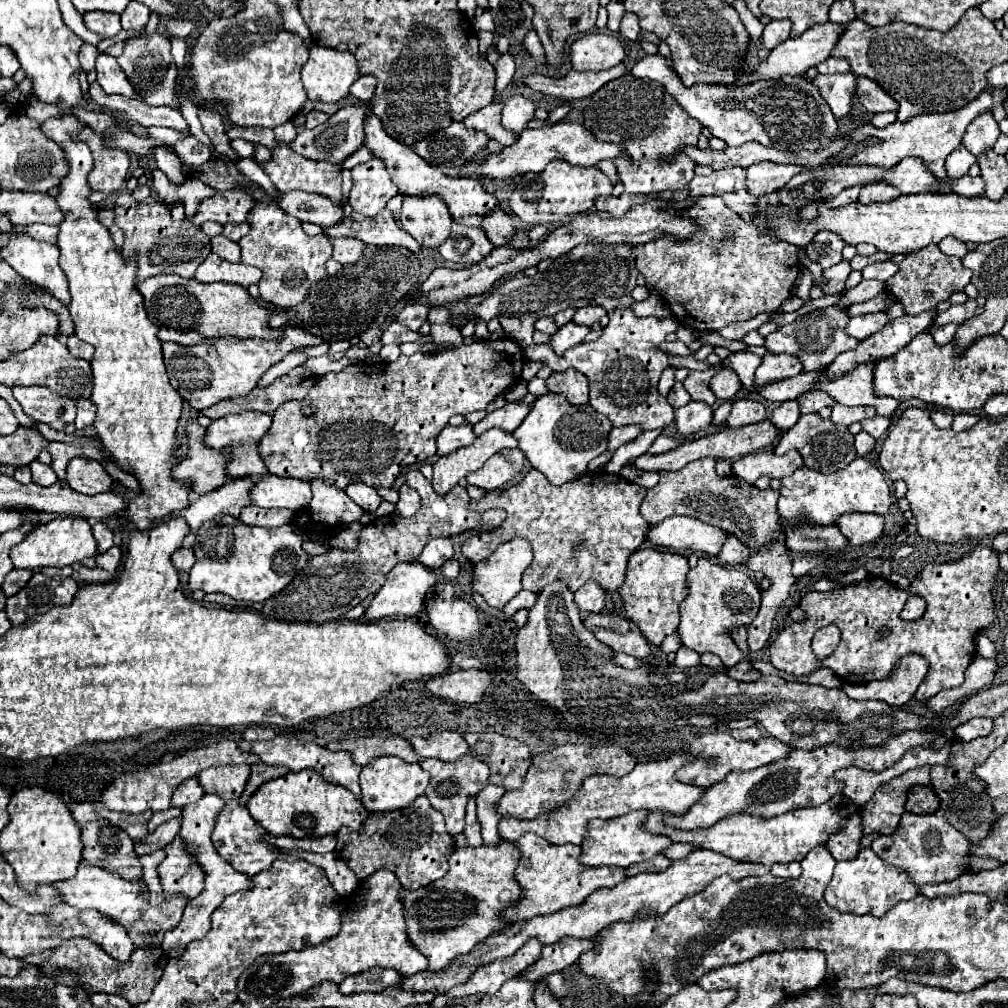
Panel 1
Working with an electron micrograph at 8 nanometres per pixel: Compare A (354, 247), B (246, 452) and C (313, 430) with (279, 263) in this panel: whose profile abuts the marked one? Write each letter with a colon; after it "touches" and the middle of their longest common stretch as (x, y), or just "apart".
A: touches (332, 248)
B: apart
C: apart

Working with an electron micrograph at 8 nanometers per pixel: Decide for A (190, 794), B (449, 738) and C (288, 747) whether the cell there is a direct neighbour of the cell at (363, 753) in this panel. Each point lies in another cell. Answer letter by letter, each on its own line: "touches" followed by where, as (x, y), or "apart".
A: apart
B: touches (415, 749)
C: touches (348, 752)

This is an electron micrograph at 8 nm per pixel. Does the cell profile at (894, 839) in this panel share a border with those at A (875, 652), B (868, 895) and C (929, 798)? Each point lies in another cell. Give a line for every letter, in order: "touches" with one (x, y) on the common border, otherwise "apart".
A: apart
B: touches (894, 866)
C: touches (920, 814)

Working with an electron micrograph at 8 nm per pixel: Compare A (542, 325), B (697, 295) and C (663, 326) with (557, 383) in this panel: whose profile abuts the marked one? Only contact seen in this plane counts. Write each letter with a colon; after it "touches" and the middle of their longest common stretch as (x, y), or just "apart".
A: apart
B: apart
C: touches (581, 373)

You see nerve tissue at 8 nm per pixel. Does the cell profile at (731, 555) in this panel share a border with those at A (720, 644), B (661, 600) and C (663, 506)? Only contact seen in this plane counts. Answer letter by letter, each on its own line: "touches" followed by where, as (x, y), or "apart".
A: touches (726, 564)
B: apart
C: touches (743, 542)

